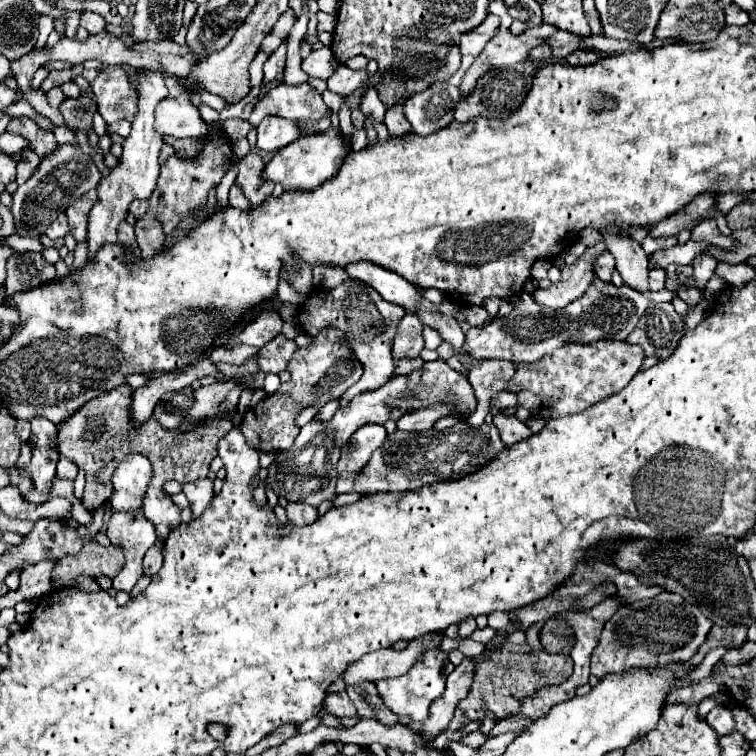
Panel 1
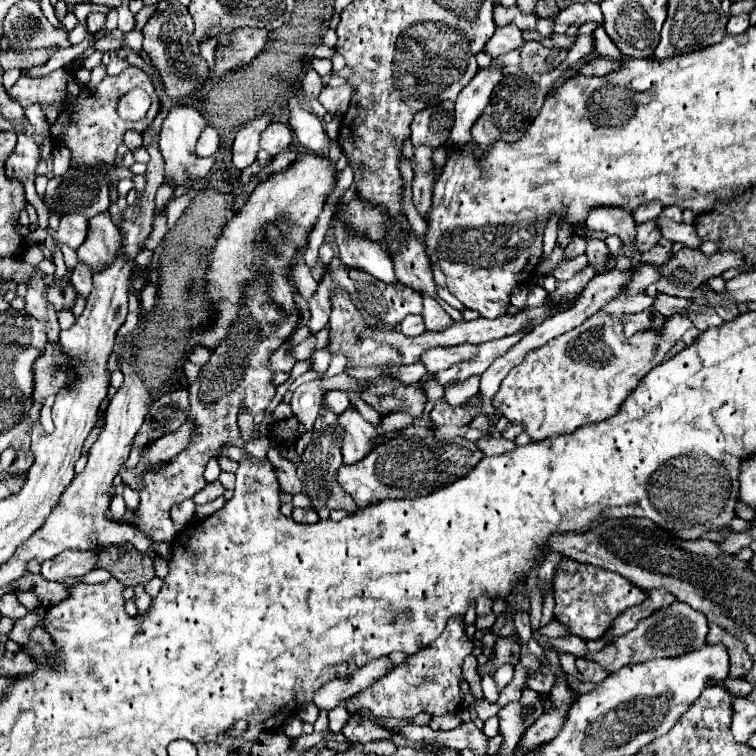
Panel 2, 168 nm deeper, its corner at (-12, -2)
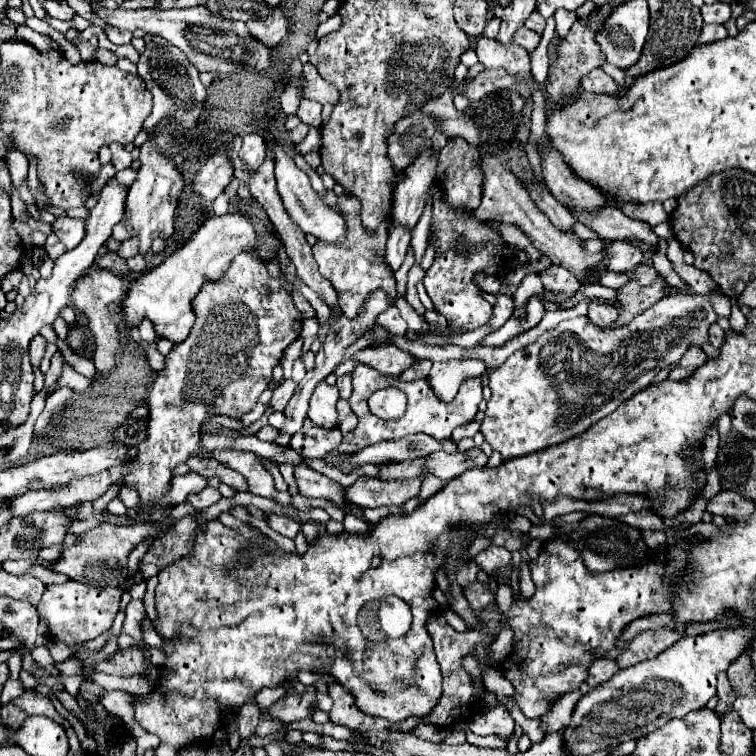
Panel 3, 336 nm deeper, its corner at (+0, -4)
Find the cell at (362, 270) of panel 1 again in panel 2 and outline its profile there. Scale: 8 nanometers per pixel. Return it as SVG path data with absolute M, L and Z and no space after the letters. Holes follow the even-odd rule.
M334 222L334 238L340 248L340 260L346 266L366 270L386 284L398 284L392 258L388 258L388 252L384 252L378 244L362 236L352 238L352 234L346 234L346 230L338 222Z

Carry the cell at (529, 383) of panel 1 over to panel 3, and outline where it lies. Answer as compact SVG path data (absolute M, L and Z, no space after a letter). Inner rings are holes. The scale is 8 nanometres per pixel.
M694 294L666 296L644 314L636 316L630 324L616 330L598 328L588 320L588 316L564 320L556 328L544 332L534 344L514 352L500 368L492 372L488 384L492 398L488 400L480 432L492 450L500 452L502 460L534 454L548 446L556 446L574 436L580 436L600 418L614 412L622 402L644 390L662 368L678 362L690 346L708 344L708 328L716 318L718 316L710 306L710 294ZM560 396L570 396L570 404L560 402Z

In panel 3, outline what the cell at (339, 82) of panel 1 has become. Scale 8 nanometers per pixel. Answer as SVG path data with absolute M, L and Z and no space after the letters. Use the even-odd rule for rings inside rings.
M304 98L304 100L300 100L300 108L298 108L296 116L300 118L302 124L308 124L308 126L314 126L314 128L320 128L320 124L322 124L320 112L322 112L322 104Z

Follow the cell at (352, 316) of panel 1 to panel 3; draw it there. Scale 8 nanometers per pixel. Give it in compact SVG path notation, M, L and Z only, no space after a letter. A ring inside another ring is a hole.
M342 194L338 198L336 210L340 212L340 216L344 216L344 222L348 224L348 240L344 240L344 244L324 244L322 240L318 240L312 246L312 254L320 266L320 274L326 280L330 280L332 286L336 288L340 310L344 312L344 316L356 318L358 308L364 302L364 298L378 288L382 288L388 294L390 302L394 304L396 282L394 282L392 270L384 262L384 250L386 250L390 222L384 222L384 224L380 224L380 228L368 232L360 220L360 200L356 200L356 196L348 196L348 194Z

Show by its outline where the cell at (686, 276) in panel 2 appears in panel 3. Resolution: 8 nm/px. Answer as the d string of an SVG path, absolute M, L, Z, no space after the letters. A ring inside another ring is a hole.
M656 278L656 282L648 288L638 286L636 282L628 282L622 288L616 290L616 298L614 298L614 306L618 310L618 318L612 324L612 328L620 328L624 324L628 324L632 318L636 318L640 312L646 310L646 304L654 304L660 298L666 296L664 290L664 278Z

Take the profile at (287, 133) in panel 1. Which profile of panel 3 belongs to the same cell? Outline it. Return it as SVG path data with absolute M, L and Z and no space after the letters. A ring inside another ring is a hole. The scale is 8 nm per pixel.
M246 134L242 148L240 148L240 160L252 170L256 172L256 168L260 168L260 164L266 158L266 150L264 150L264 140L260 134Z

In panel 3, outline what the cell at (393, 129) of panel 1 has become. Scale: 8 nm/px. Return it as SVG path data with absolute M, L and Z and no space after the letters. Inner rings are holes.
M394 226L390 230L390 238L386 244L386 264L392 268L392 272L396 272L404 262L406 248L410 246L410 238L412 234L404 226Z

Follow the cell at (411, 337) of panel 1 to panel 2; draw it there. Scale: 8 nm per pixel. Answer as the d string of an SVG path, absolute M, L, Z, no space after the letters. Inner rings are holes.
M408 316L404 318L404 322L400 324L400 332L404 336L418 336L418 334L424 334L424 318L422 316Z

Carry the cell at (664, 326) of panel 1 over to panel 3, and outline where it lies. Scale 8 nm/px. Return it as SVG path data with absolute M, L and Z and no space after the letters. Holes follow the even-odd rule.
M596 298L588 306L588 318L592 318L596 326L606 328L606 326L612 324L612 320L616 320L616 310L612 306L608 306L606 300Z

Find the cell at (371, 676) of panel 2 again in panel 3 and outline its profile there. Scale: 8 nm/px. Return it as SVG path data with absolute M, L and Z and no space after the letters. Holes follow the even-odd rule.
M310 686L308 692L304 696L294 696L294 694L286 694L282 700L274 702L270 708L268 708L268 716L282 722L282 724L290 724L290 722L296 722L296 720L302 720L310 714L310 704L314 702L316 698L316 692L314 688Z

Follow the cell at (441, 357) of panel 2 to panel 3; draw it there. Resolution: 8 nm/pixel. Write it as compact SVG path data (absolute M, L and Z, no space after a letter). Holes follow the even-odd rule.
M392 344L364 348L354 354L354 360L378 370L380 374L402 374L406 368L414 364L414 356L410 356L404 350L398 350Z

